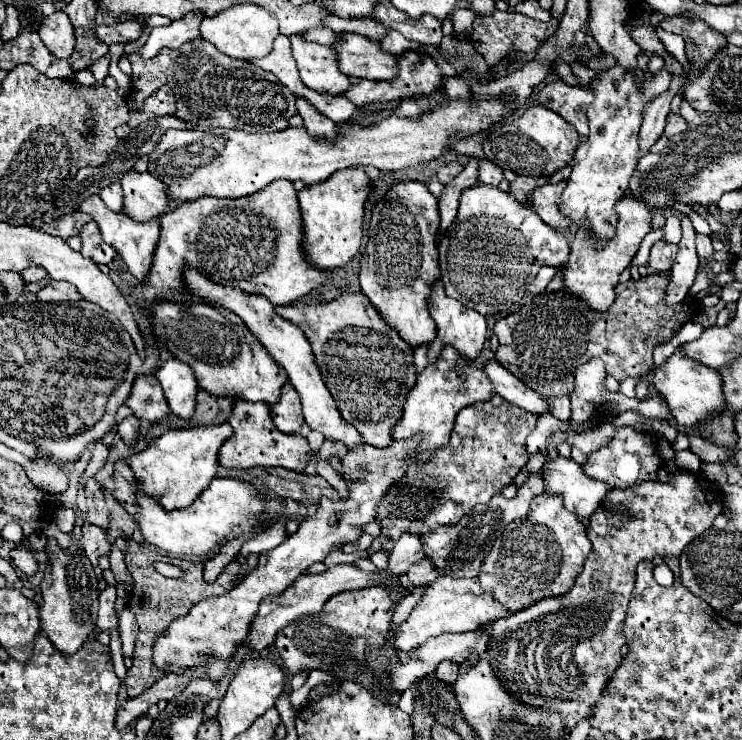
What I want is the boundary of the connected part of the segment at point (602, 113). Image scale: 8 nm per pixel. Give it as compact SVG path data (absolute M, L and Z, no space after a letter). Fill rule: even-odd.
M614 65L612 69L598 71L590 81L590 91L594 95L592 105L584 111L590 119L588 141L580 143L574 151L574 167L568 179L568 185L560 197L560 211L568 215L578 227L582 221L592 225L592 235L598 239L610 239L616 231L616 201L626 193L628 181L636 171L640 159L638 133L642 125L644 107L658 99L670 85L672 73L662 67L658 73L636 67L632 73ZM638 77L644 77L644 85L638 83Z

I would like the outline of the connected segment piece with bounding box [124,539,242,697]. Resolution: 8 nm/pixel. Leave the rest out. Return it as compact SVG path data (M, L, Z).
M126 539L128 543L128 551L124 555L126 559L126 569L128 573L132 575L134 579L134 587L132 591L128 593L126 597L126 607L134 613L138 625L140 625L140 633L138 633L138 639L136 639L136 653L132 657L132 667L128 669L128 677L126 677L126 687L128 687L128 697L134 697L134 695L140 695L140 691L144 691L146 687L152 687L160 677L164 677L166 673L160 673L160 669L156 669L152 665L152 645L156 643L156 637L160 637L160 633L164 629L168 629L168 625L186 615L190 611L192 605L212 597L212 595L222 595L224 591L232 589L232 585L236 585L240 581L240 575L242 575L242 565L232 559L224 571L218 575L218 579L214 583L206 583L204 577L202 577L202 569L204 565L202 563L192 563L192 565L186 565L184 571L186 575L182 579L166 579L162 577L156 569L154 569L154 563L156 561L170 561L170 563L176 563L180 565L180 561L176 559L168 559L168 557L162 557L160 553L154 553L150 549L144 549L144 545L136 543L134 539Z

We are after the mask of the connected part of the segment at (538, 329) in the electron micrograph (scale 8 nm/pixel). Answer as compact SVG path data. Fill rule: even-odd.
M648 275L640 277L638 281L630 279L626 283L620 283L616 287L616 301L614 305L604 311L596 313L584 305L578 297L566 293L564 289L560 291L544 291L540 295L534 295L532 301L524 303L520 311L502 317L494 325L494 333L500 341L500 347L496 351L496 361L502 363L504 367L512 367L510 371L524 381L530 389L534 389L540 395L564 395L572 393L574 389L574 369L580 367L582 363L590 361L592 357L600 357L606 365L608 375L614 375L618 381L626 377L646 377L654 365L652 365L652 351L656 345L662 345L670 341L690 319L700 315L702 307L696 303L666 303L666 289L670 283L670 275Z

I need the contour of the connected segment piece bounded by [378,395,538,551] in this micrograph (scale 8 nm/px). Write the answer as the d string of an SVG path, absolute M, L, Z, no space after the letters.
M498 395L458 413L452 441L432 453L424 465L412 463L408 475L396 483L380 503L382 549L390 551L402 533L426 535L436 525L454 525L478 503L488 503L510 485L528 461L526 437L536 427L536 415L510 405Z

